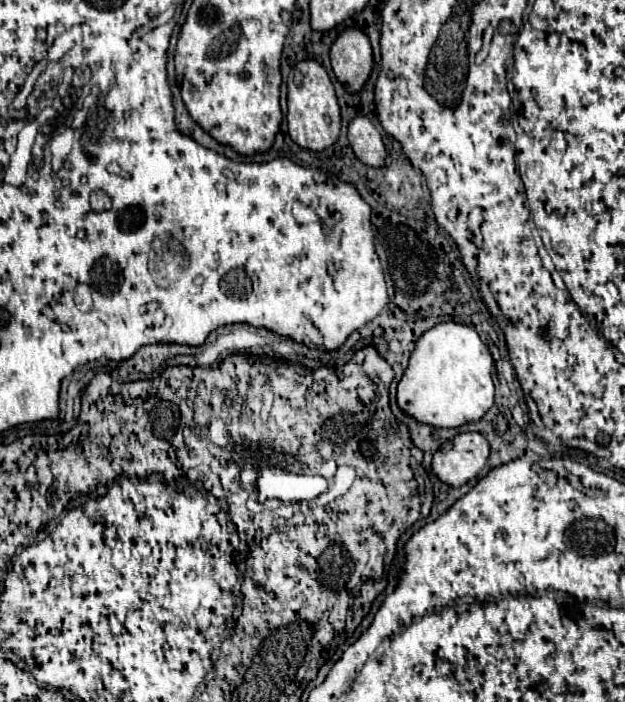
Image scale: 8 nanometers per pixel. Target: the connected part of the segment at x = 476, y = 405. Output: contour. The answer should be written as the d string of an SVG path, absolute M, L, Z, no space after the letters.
M453 321L439 323L417 339L409 365L397 385L397 405L409 417L433 427L461 427L465 423L479 421L493 405L491 367L493 367L493 357L487 345L479 339L475 329Z

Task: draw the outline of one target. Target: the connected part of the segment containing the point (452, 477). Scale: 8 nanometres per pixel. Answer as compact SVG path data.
M459 433L449 451L433 455L433 473L451 487L461 487L473 479L489 459L489 443L481 433Z

